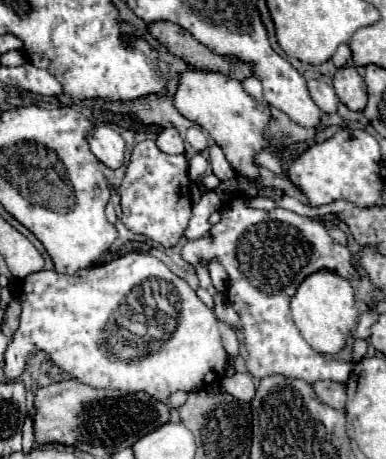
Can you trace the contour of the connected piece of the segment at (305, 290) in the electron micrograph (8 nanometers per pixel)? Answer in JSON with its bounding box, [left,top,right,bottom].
[292,272,356,356]

